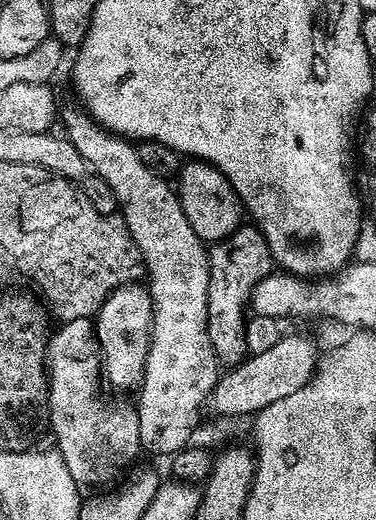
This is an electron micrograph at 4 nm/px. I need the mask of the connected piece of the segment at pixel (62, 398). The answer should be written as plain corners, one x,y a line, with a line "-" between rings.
90,318
74,319
60,326
60,331
47,340
45,362
49,376
52,412
67,411
67,451
79,455
87,447
87,463
66,464
72,483
99,489
111,485
141,455
139,445
139,412
134,402
111,399
106,403
95,392
95,378
100,378
100,352

